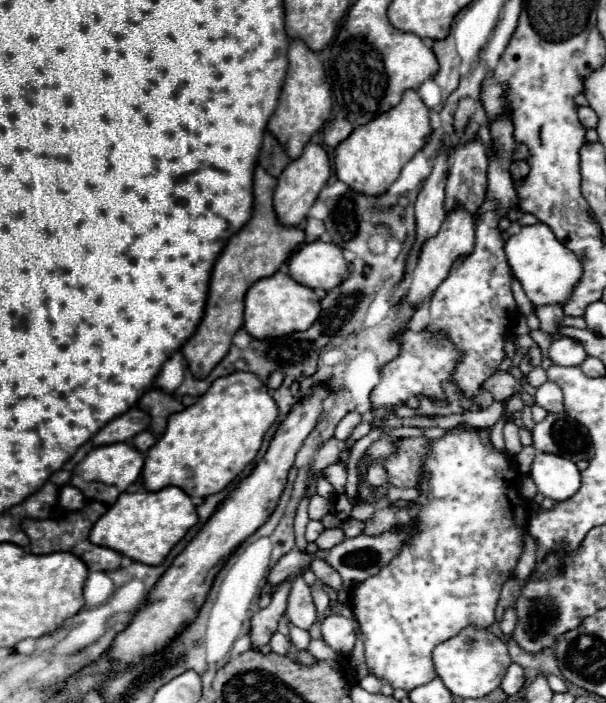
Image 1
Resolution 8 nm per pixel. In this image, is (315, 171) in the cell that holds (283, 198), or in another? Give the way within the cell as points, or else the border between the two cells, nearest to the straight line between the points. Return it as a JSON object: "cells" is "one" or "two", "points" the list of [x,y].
{"cells":"one","points":[[302,190]]}

